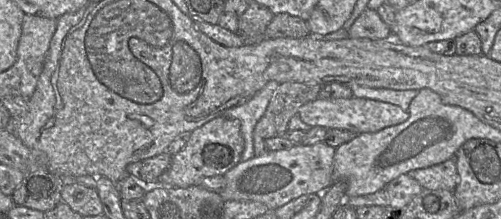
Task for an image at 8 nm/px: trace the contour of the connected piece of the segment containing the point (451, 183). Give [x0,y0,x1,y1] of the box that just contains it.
[407,156,458,191]

